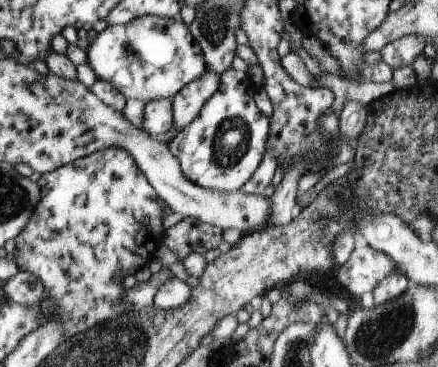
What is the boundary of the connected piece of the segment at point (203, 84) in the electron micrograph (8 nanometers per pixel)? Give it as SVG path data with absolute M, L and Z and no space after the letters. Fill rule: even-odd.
M213 70L206 72L194 82L187 84L183 90L171 98L174 126L178 132L188 126L199 115L205 102L219 90L221 75Z

